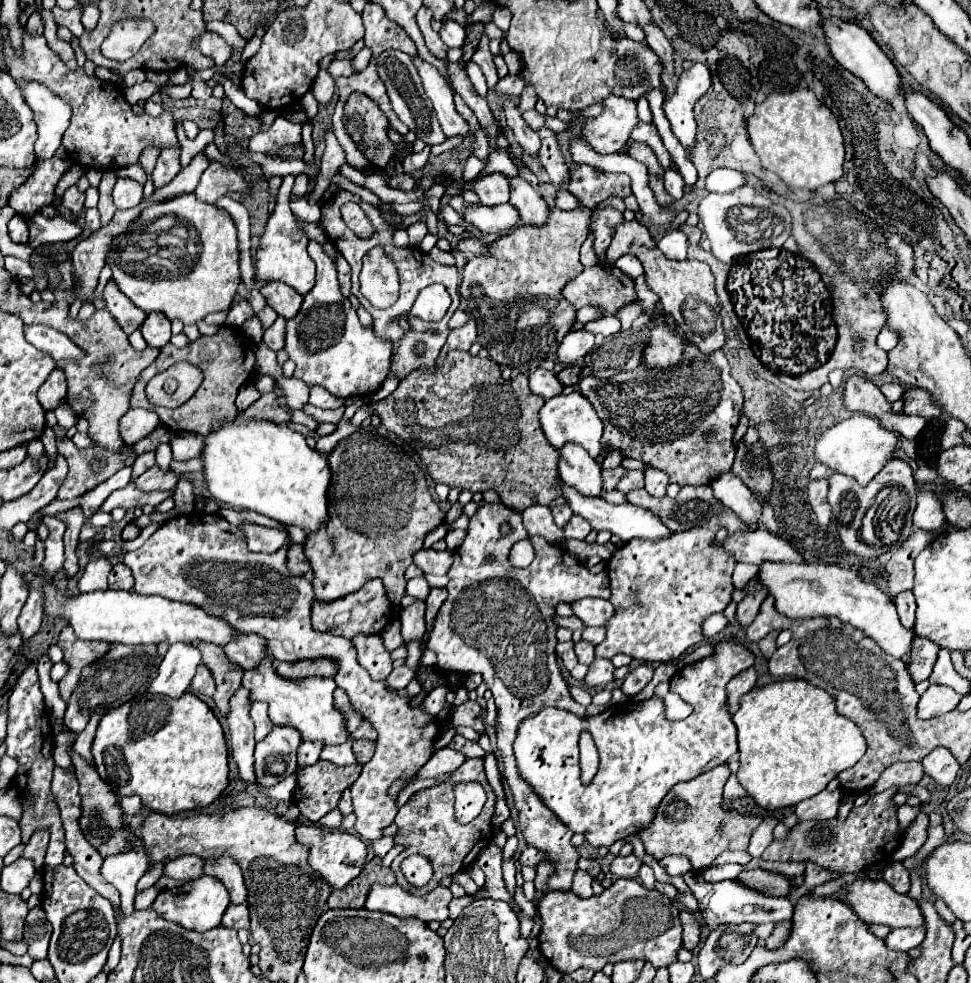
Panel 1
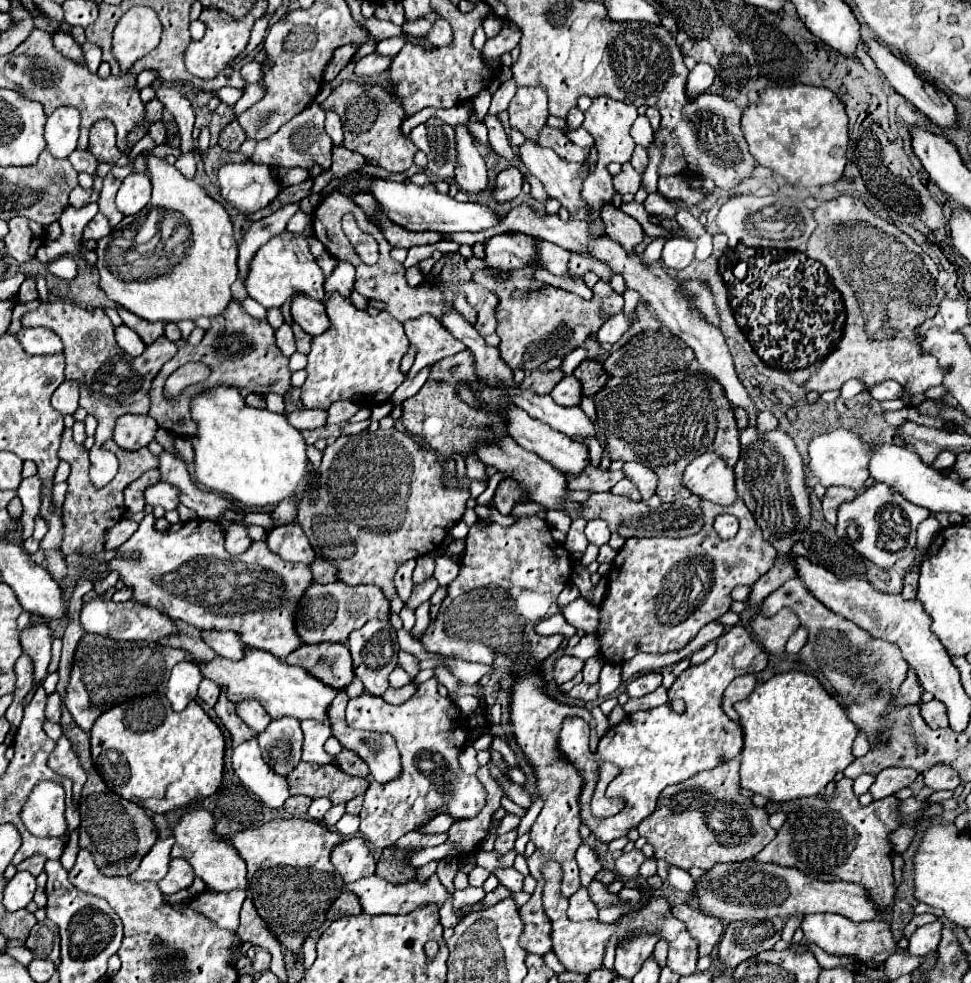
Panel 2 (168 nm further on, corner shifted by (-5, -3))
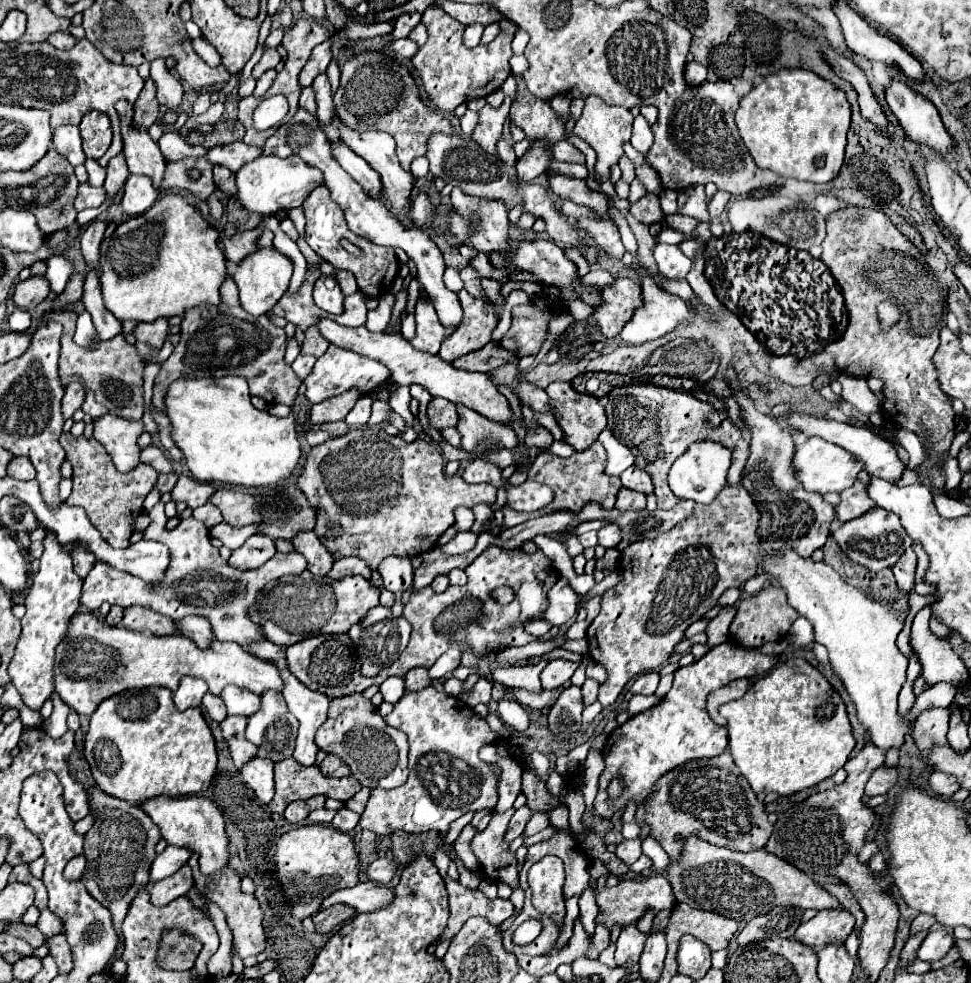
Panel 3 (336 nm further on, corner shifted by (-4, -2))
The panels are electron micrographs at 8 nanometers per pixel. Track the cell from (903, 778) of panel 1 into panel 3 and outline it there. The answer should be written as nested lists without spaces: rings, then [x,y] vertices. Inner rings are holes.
[[[880,766],[868,780],[866,784],[866,794],[868,796],[878,796],[878,794],[886,794],[894,784],[898,782],[898,770],[896,768],[888,768],[888,766]]]

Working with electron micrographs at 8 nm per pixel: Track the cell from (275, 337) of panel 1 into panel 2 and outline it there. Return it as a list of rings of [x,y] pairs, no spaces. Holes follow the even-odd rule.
[[[293,323],[291,325],[293,327],[293,331],[295,331],[295,339],[297,339],[297,351],[299,353],[305,353],[307,355],[307,351],[311,351],[311,335],[307,335],[297,323]]]

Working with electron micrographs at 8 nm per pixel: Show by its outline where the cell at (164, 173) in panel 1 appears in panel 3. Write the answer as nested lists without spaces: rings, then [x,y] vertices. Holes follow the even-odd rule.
[[[154,60],[150,64],[150,78],[154,80],[154,86],[156,86],[156,96],[158,96],[158,102],[168,108],[168,110],[178,110],[180,104],[182,104],[182,96],[184,96],[184,90],[182,90],[182,84],[178,82],[178,78],[174,78],[166,66],[164,66],[164,60]]]

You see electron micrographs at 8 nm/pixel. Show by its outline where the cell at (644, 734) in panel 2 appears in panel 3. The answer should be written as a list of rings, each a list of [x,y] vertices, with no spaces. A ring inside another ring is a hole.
[[[730,644],[714,646],[704,658],[678,668],[674,672],[672,690],[650,710],[632,716],[626,724],[618,726],[606,740],[602,748],[604,756],[604,772],[598,780],[598,796],[594,800],[594,814],[610,820],[616,812],[626,810],[626,804],[632,800],[642,804],[650,794],[654,782],[662,778],[662,774],[698,760],[698,758],[714,758],[728,748],[728,732],[710,720],[706,710],[706,698],[710,692],[726,686],[736,678],[750,678],[768,672],[778,662],[778,656],[764,656],[758,652],[742,650]],[[614,776],[622,776],[626,790],[620,798],[608,800],[606,786]]]

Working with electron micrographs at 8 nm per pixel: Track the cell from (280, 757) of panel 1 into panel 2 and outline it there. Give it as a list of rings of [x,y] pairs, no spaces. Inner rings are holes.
[[[293,717],[273,719],[267,729],[257,735],[257,743],[263,761],[279,775],[287,775],[301,761],[303,733],[299,721]]]

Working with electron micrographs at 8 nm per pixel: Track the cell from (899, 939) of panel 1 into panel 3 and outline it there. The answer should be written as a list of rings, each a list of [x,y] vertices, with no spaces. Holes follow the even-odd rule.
[[[936,928],[936,930],[930,930],[928,936],[922,940],[918,952],[916,952],[916,958],[918,960],[924,960],[924,962],[932,962],[932,960],[940,960],[954,944],[954,938],[942,930],[942,928]]]

